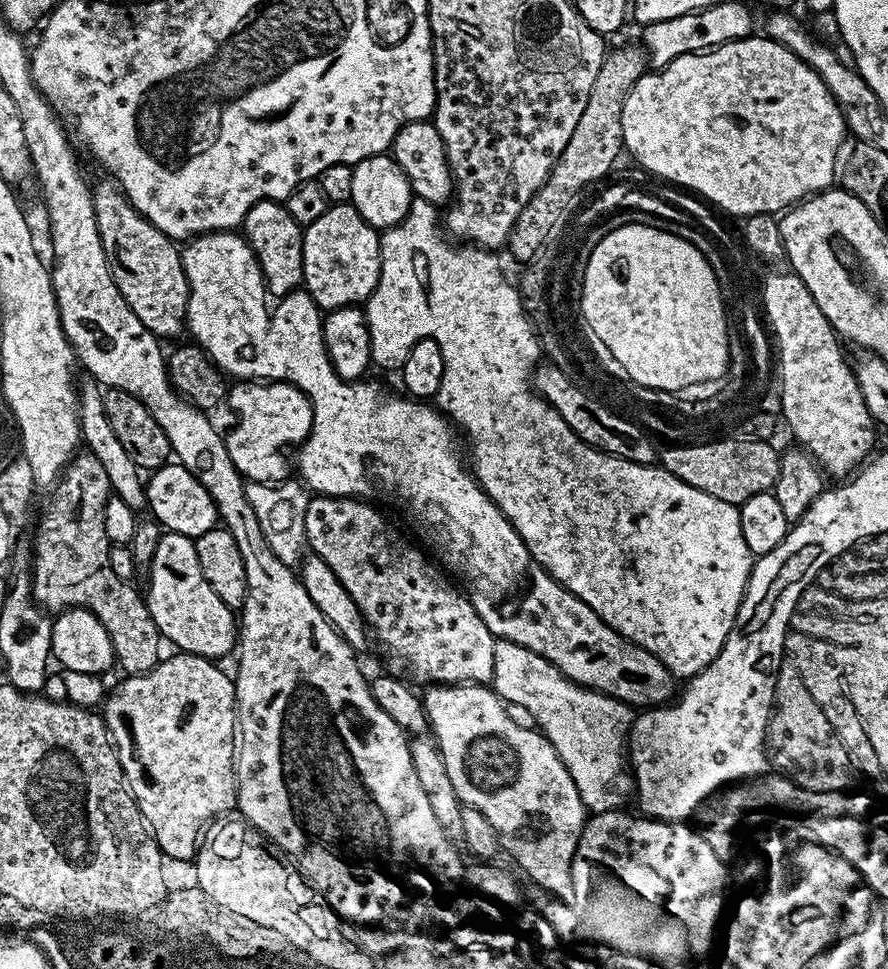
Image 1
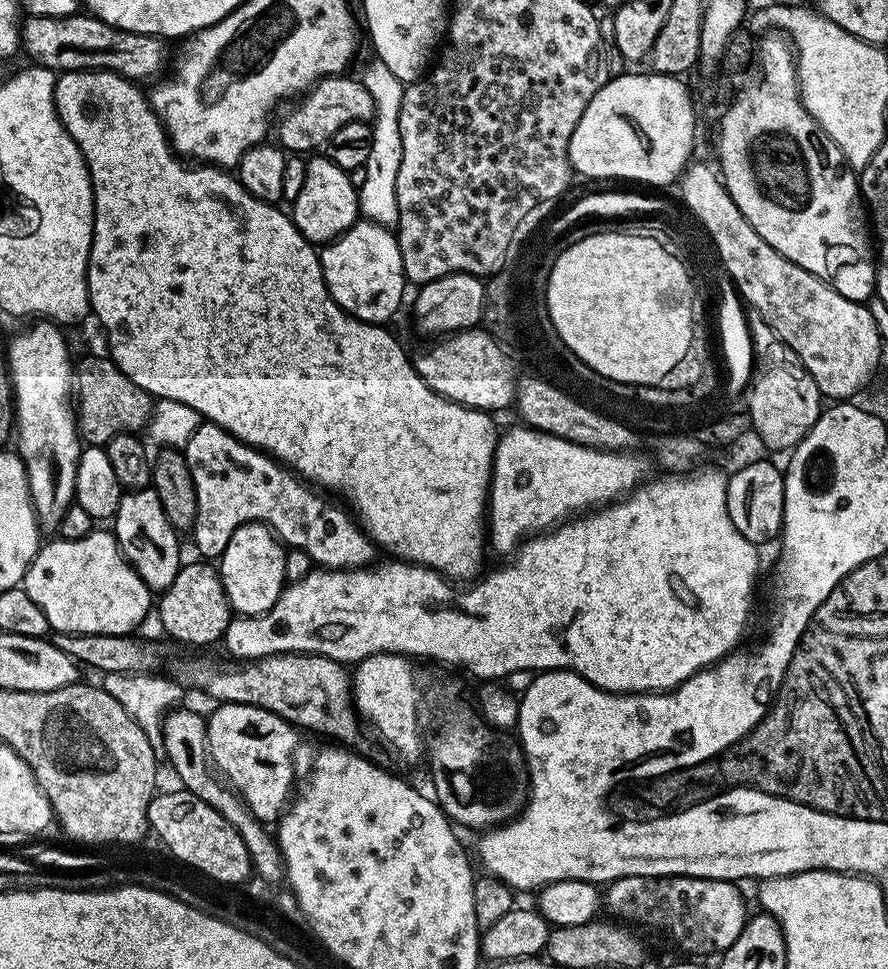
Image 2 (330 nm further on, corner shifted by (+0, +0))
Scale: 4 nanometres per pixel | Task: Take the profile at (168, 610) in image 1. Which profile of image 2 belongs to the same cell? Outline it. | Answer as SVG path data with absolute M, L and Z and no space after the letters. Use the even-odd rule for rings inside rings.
M150 486L125 491L114 517L115 524L116 543L119 544L124 559L132 565L132 569L139 574L142 582L146 582L146 586L151 588L153 593L165 592L170 586L170 582L174 582L174 578L182 566L182 559L180 560L181 537L166 518L166 514L162 510L162 502L158 502L156 491Z

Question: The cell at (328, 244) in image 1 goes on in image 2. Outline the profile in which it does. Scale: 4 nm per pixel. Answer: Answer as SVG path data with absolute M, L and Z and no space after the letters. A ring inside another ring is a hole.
M326 154L313 155L306 163L306 182L302 182L302 194L291 201L290 215L300 233L313 246L326 245L331 240L337 240L361 215L358 190L350 184L348 173L330 157Z

